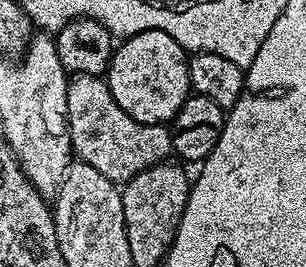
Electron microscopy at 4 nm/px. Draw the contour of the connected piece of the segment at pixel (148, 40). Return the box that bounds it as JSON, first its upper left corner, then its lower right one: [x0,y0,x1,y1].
[104,31,192,125]

